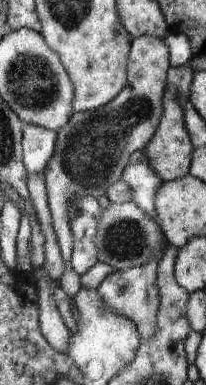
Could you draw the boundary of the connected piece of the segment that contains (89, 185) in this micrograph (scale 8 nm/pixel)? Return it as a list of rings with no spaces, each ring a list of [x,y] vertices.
[[[143,35],[132,38],[126,66],[127,84],[123,90],[97,110],[73,113],[67,124],[56,132],[54,155],[47,162],[44,177],[52,225],[66,264],[58,286],[68,294],[73,304],[73,298],[81,286],[80,276],[70,265],[74,236],[71,236],[67,222],[68,205],[75,196],[81,197],[83,194],[97,199],[106,194],[109,186],[122,178],[130,156],[144,150],[158,129],[164,111],[163,95],[169,67],[170,54],[160,37]]]

